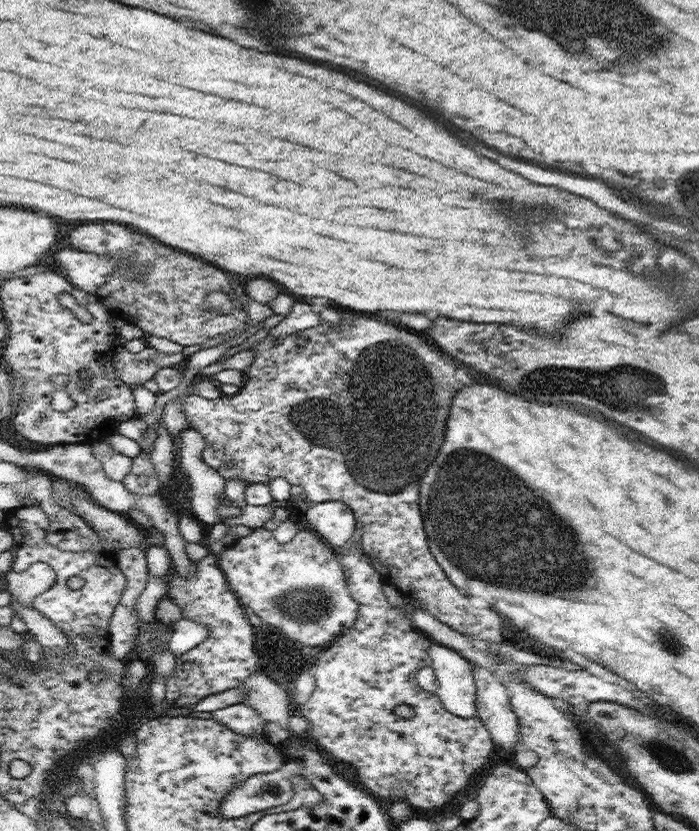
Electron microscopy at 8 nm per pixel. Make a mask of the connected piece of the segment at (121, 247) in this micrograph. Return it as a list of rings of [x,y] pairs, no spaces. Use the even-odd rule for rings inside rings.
[[[115,222],[87,224],[71,232],[71,246],[81,252],[137,260],[139,264],[151,266],[151,274],[147,278],[131,280],[117,274],[97,292],[97,298],[105,302],[105,306],[113,312],[115,318],[123,318],[129,324],[139,326],[145,334],[167,338],[185,348],[193,344],[203,344],[209,338],[227,334],[231,330],[235,334],[243,334],[249,328],[245,324],[247,314],[241,310],[241,300],[229,290],[225,272],[221,272],[219,268],[211,264],[205,264],[203,260],[187,252],[171,250],[163,246],[159,240],[151,238],[149,234],[137,232],[133,228],[127,228]],[[209,292],[225,292],[231,298],[233,308],[227,316],[213,314],[211,310],[205,308],[205,296]]]

